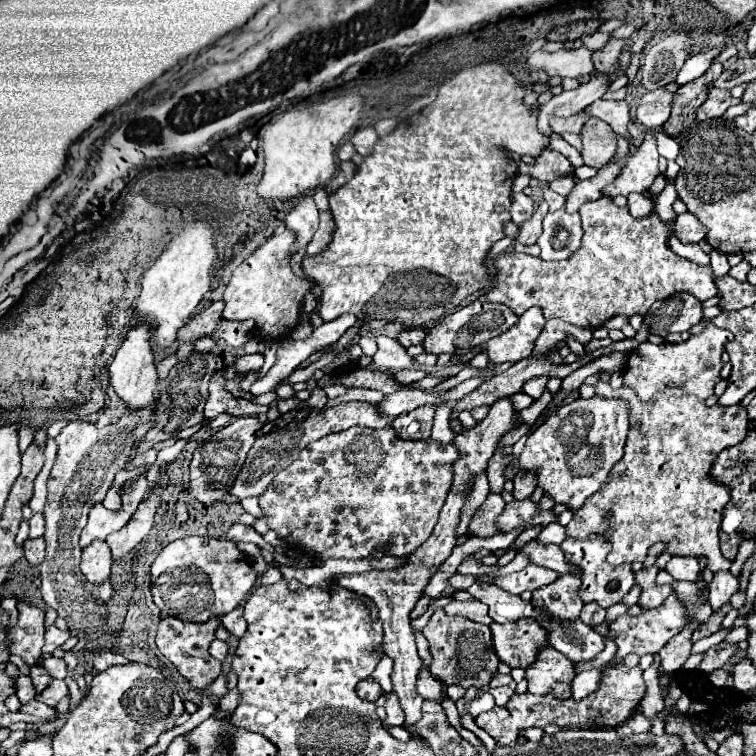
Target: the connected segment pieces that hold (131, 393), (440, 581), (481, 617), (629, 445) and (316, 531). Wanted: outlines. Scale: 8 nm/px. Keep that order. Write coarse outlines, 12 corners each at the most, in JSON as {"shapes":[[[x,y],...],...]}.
{"shapes":[[[139,323],[109,365],[109,383],[131,409],[155,403],[151,333]],[[437,573],[423,589],[423,595],[437,599],[443,595],[449,577]],[[479,599],[451,601],[443,607],[447,615],[461,615],[491,625],[487,605]],[[629,387],[623,459],[565,527],[603,535],[609,565],[649,547],[719,551],[731,489],[717,455],[747,433],[740,404]],[[393,427],[311,441],[259,497],[311,559],[411,555],[453,443]]]}

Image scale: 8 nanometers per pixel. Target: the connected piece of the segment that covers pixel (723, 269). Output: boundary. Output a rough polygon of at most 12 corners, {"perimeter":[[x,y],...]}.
{"perimeter":[[710,253],[710,265],[717,277],[726,275],[731,268],[727,255]]}

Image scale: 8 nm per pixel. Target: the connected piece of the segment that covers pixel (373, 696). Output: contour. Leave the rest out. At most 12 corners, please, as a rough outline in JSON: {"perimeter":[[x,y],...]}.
{"perimeter":[[377,681],[357,683],[357,695],[365,701],[377,701],[383,689]]}

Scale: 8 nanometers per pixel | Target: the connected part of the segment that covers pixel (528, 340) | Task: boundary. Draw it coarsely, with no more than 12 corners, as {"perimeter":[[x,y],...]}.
{"perimeter":[[539,307],[485,343],[491,363],[529,357],[545,327]]}

